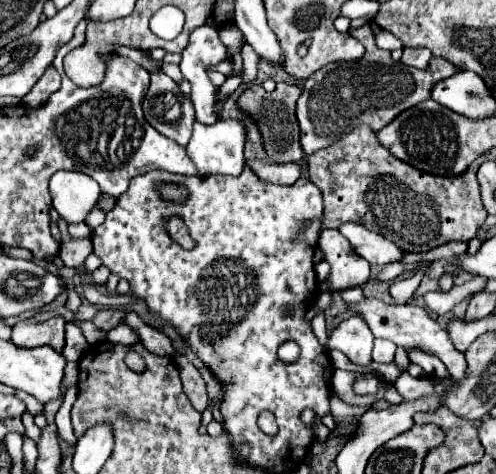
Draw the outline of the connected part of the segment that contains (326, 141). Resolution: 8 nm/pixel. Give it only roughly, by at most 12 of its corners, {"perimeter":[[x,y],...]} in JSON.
{"perimeter":[[372,29],[356,61],[306,79],[296,117],[306,155],[362,123],[378,131],[460,71],[392,61]]}

